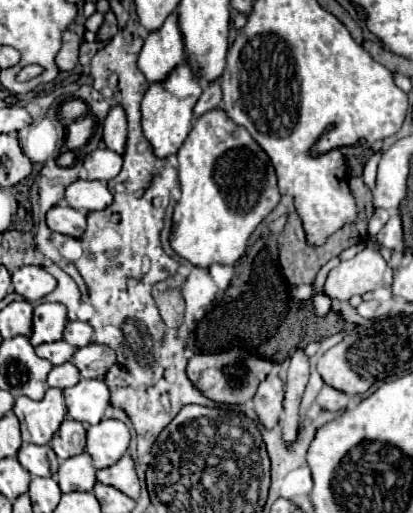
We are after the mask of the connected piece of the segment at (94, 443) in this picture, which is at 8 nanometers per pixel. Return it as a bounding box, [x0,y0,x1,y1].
[87,419,131,469]

